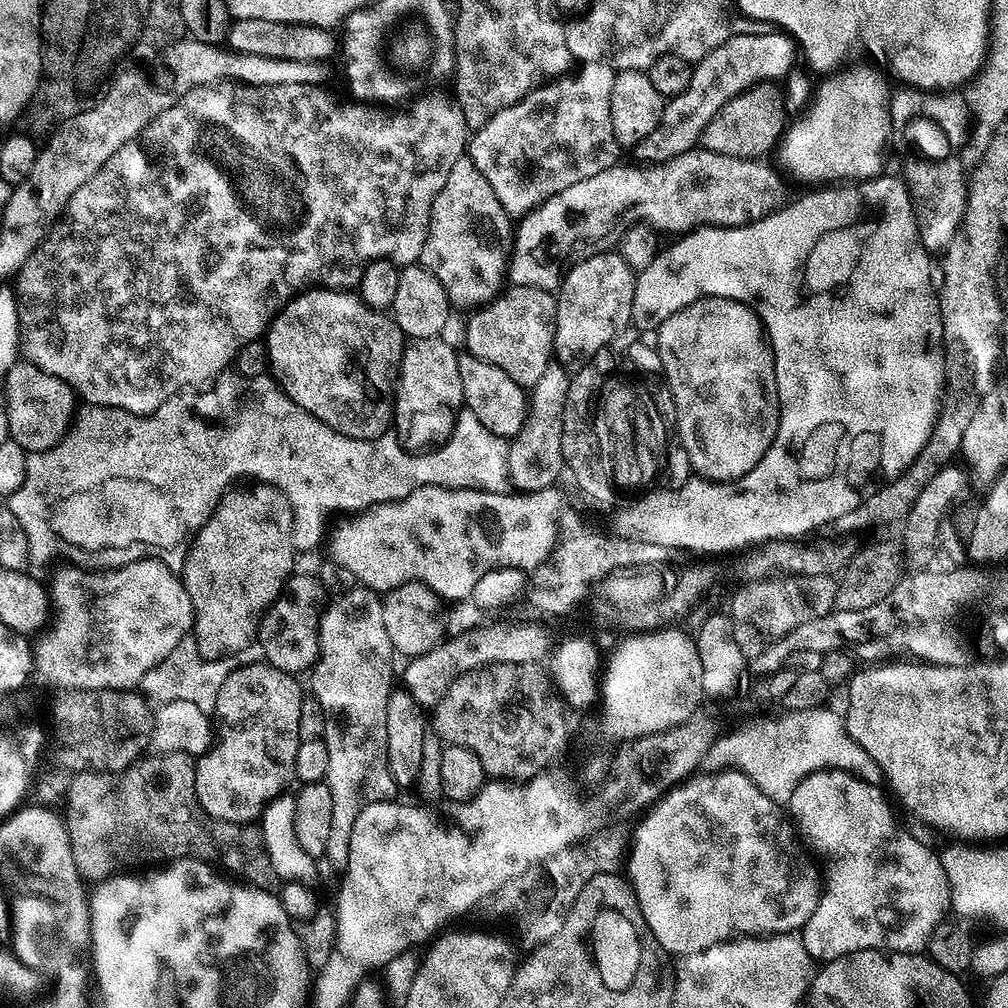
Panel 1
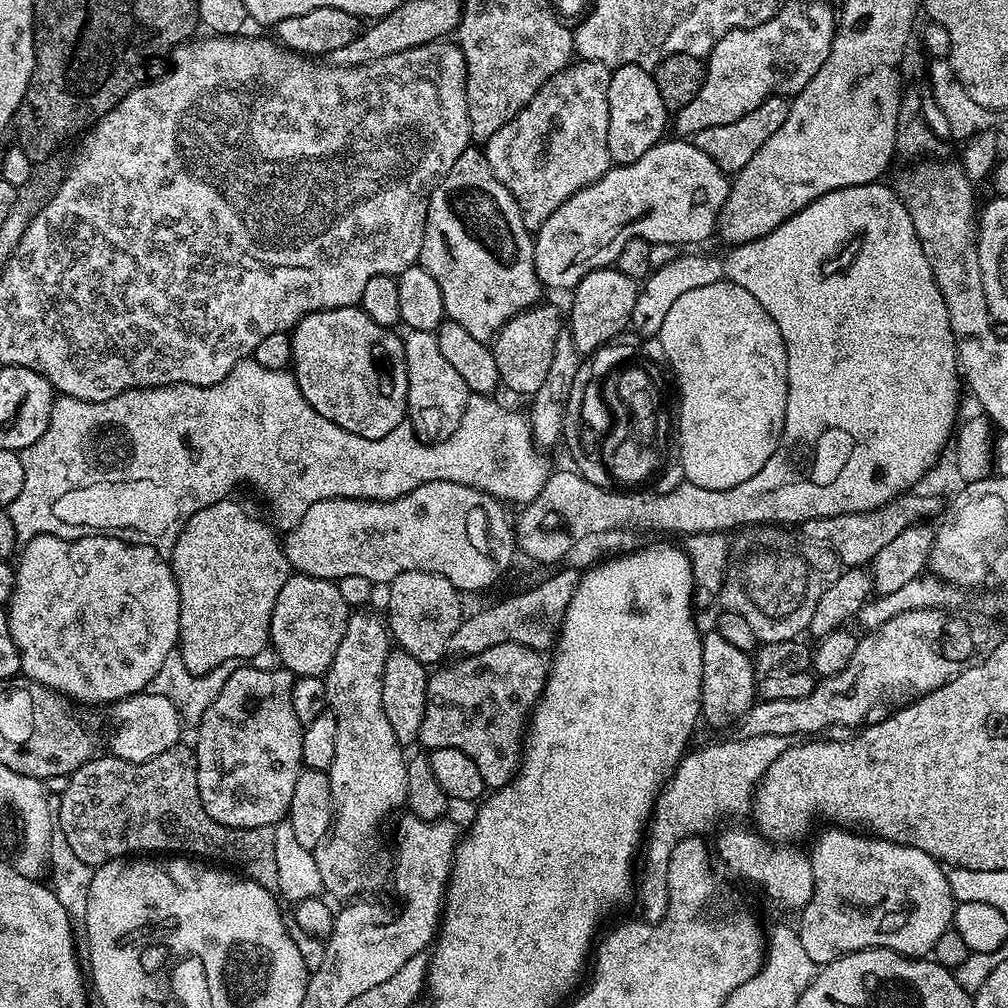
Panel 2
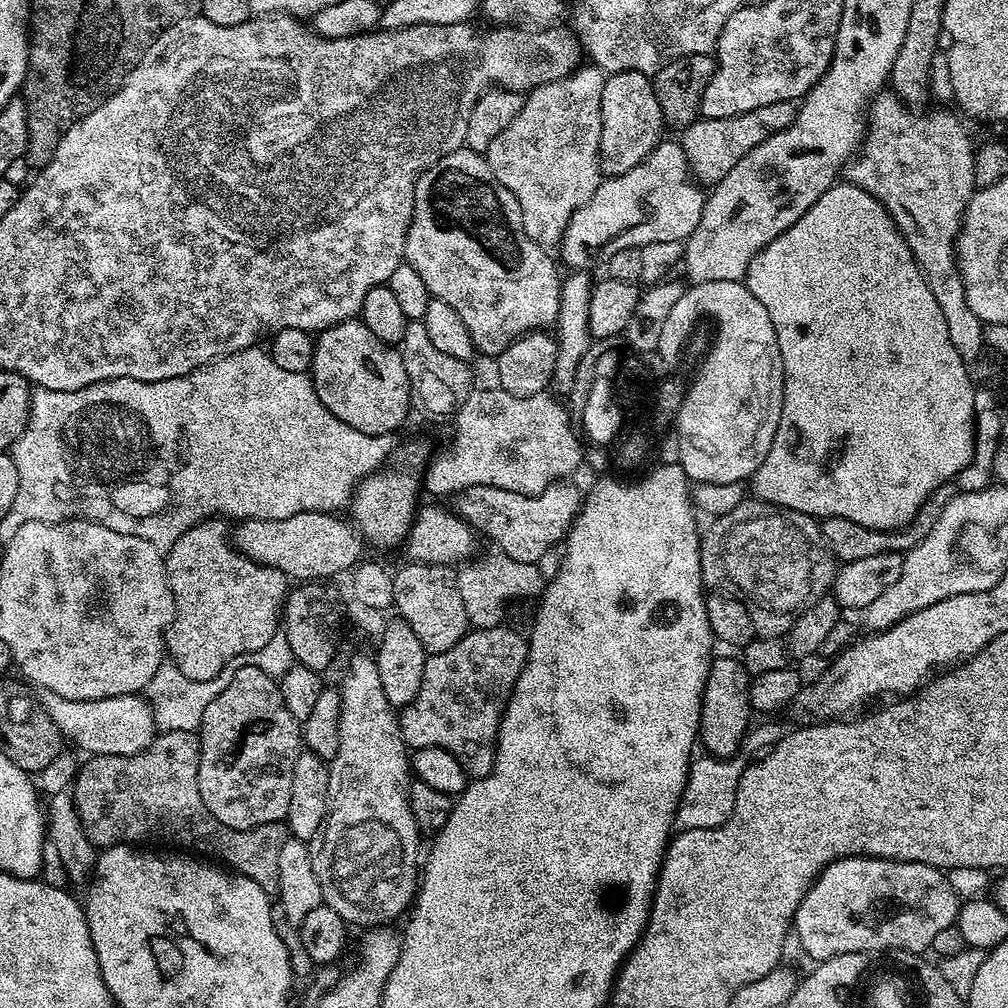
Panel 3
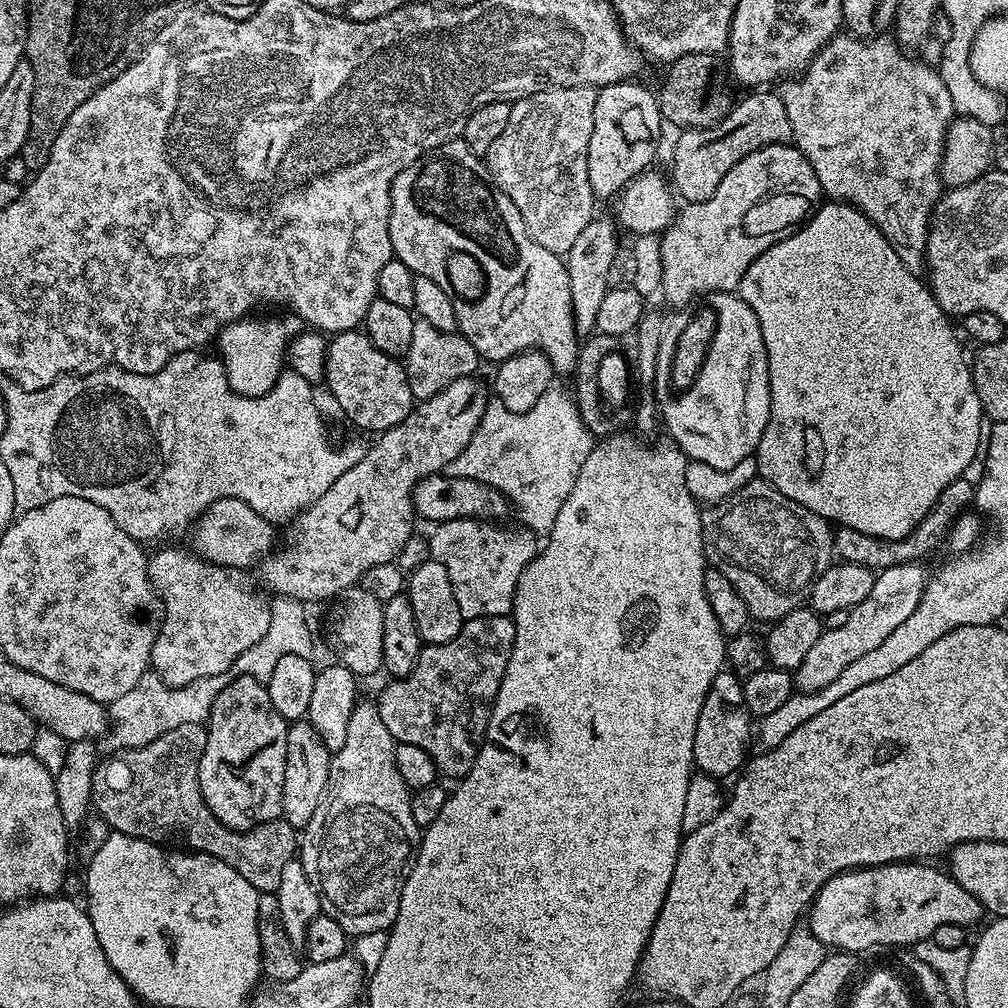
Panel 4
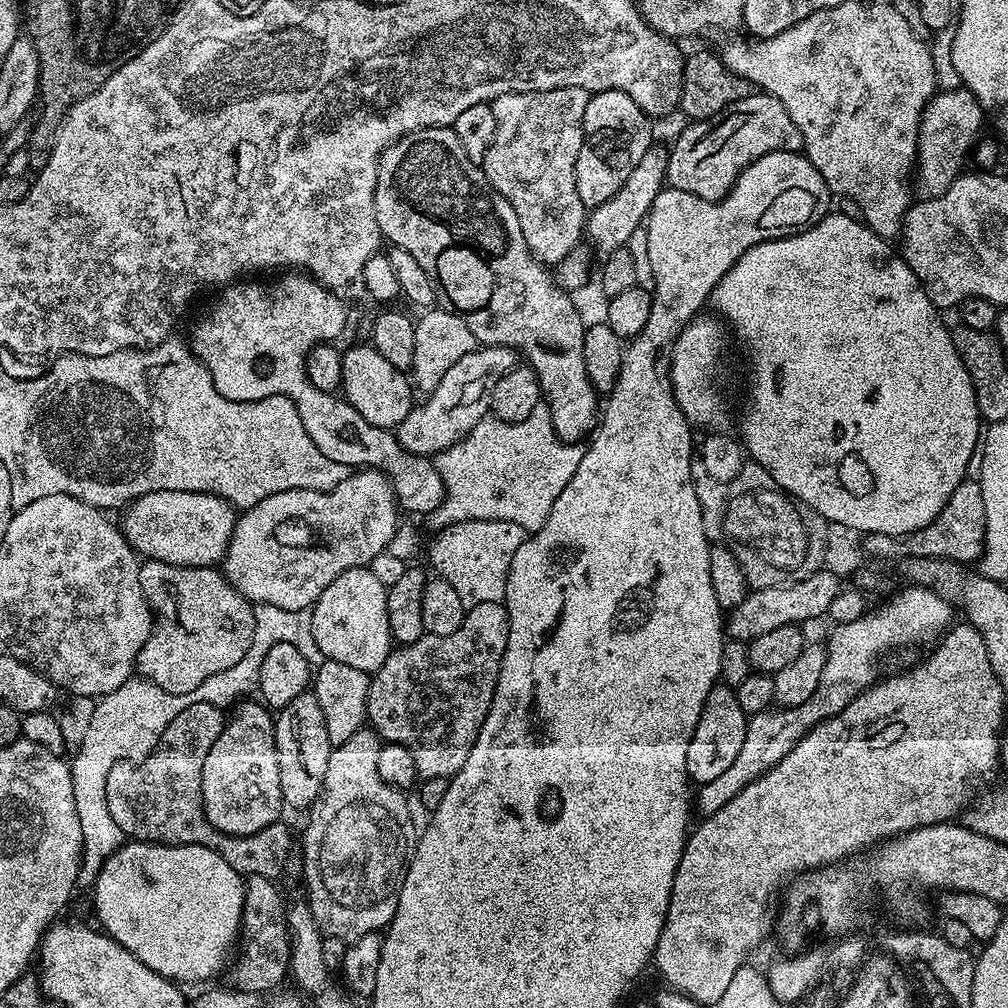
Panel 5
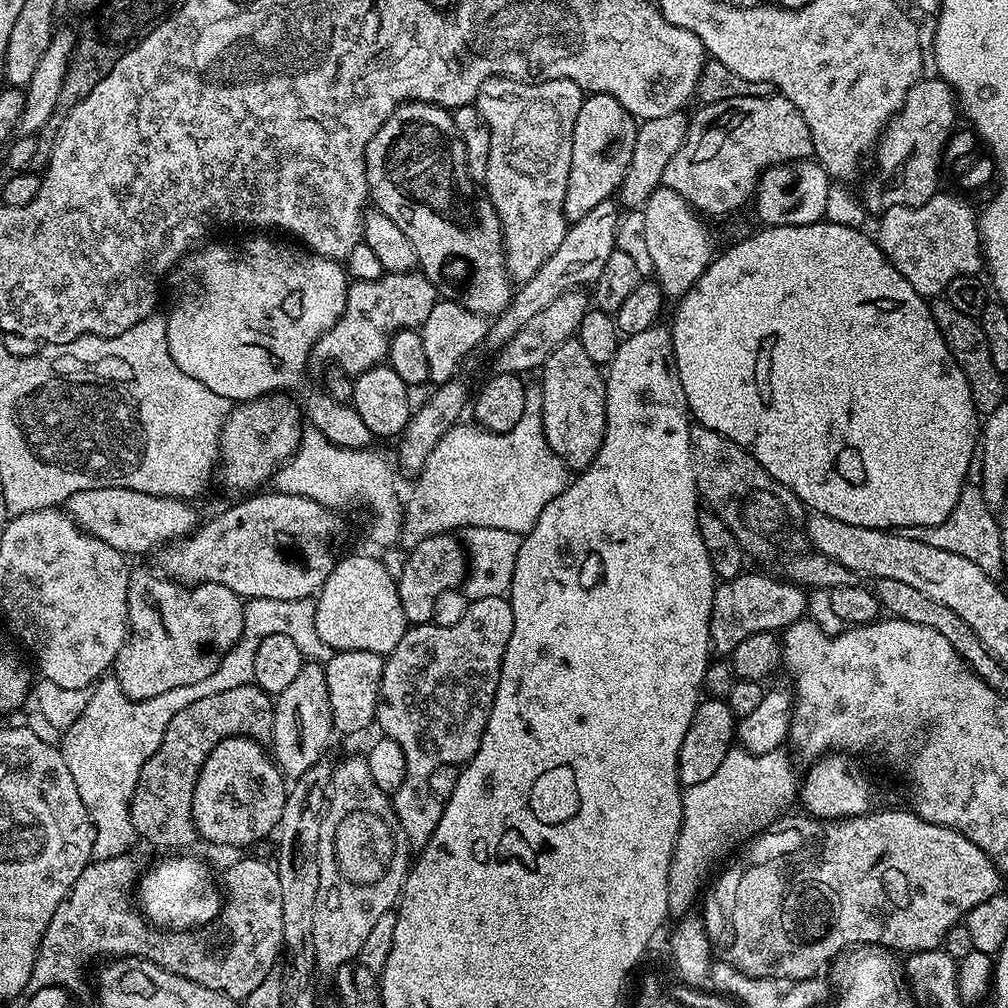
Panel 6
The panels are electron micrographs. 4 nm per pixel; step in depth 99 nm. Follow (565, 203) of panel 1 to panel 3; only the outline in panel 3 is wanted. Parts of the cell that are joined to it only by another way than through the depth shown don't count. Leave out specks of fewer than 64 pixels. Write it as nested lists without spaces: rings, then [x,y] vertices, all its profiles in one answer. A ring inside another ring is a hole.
[[[661,139],[656,148],[634,170],[626,170],[626,174],[618,174],[601,179],[598,190],[573,214],[564,231],[564,238],[558,245],[559,259],[569,265],[572,270],[592,270],[596,263],[606,262],[610,254],[618,254],[618,250],[627,248],[643,248],[654,242],[683,242],[702,218],[706,192],[688,171],[688,159],[682,146],[675,140]]]

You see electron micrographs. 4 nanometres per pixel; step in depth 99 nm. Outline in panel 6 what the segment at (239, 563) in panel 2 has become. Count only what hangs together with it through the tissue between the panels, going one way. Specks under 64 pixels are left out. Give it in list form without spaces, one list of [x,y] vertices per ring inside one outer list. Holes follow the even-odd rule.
[[[133,567],[128,577],[130,631],[122,650],[118,650],[114,665],[114,677],[122,690],[130,699],[142,700],[209,678],[218,670],[223,656],[240,640],[244,603],[241,596],[234,594],[234,590],[221,584],[185,586],[168,579],[159,571]]]

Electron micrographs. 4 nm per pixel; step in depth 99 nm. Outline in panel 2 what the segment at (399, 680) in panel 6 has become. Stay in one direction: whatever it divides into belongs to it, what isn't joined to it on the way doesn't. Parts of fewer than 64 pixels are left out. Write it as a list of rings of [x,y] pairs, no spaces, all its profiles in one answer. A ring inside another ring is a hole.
[[[502,642],[498,646],[490,646],[490,650],[482,650],[473,656],[461,656],[453,659],[449,668],[440,666],[435,669],[428,677],[428,689],[426,690],[426,710],[422,714],[422,726],[420,727],[419,743],[425,744],[425,749],[434,748],[453,748],[454,750],[462,750],[462,754],[466,754],[474,761],[474,766],[478,766],[478,771],[482,773],[484,779],[484,787],[488,790],[495,790],[506,786],[512,781],[512,777],[516,774],[516,769],[520,766],[520,758],[522,755],[522,737],[526,732],[528,717],[532,714],[532,707],[540,701],[540,695],[544,689],[544,683],[548,680],[549,661],[544,660],[539,651],[534,648],[527,648],[521,644],[514,642]]]

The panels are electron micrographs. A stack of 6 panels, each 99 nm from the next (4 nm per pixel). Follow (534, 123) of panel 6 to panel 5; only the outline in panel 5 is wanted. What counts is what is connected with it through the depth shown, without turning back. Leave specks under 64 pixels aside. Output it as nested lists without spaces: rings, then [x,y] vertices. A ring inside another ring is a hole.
[[[555,88],[545,92],[511,92],[491,101],[498,130],[490,150],[486,150],[482,167],[494,190],[498,190],[498,194],[514,206],[526,246],[545,266],[560,264],[566,254],[578,247],[586,232],[586,209],[582,198],[578,198],[576,163],[578,150],[582,150],[584,115],[589,95],[581,88]]]

